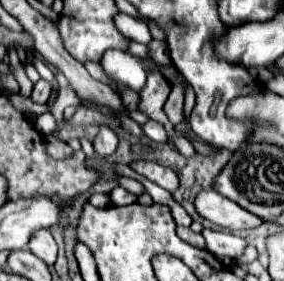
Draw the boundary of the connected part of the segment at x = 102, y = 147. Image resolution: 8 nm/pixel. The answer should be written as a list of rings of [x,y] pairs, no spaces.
[[[101,125],[101,127],[99,127],[99,133],[97,133],[95,141],[93,141],[95,151],[97,151],[97,153],[101,153],[101,155],[111,155],[111,153],[117,149],[117,146],[117,133],[115,133],[115,131],[111,131],[109,127]]]

